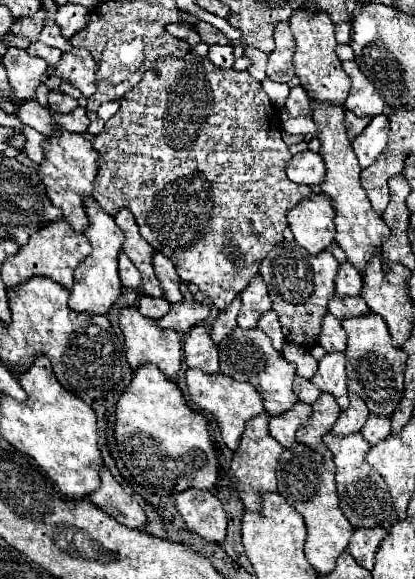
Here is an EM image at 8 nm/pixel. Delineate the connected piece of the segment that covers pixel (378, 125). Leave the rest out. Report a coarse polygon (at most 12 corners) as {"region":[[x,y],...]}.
{"region":[[379,114],[351,142],[361,168],[385,150],[389,120]]}

